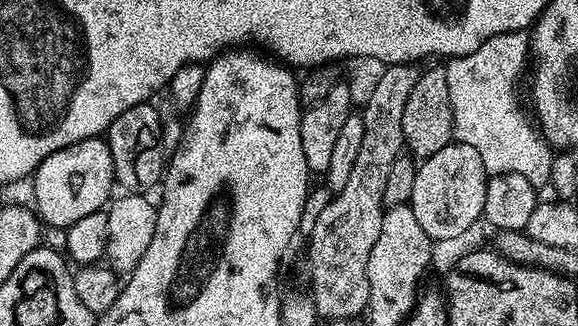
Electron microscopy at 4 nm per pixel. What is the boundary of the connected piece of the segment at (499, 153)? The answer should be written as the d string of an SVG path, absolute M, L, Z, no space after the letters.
M523 31L502 33L498 37L490 37L490 41L482 41L474 53L458 55L447 60L444 67L446 85L449 86L450 105L453 109L453 136L455 142L465 142L478 149L483 155L488 169L510 169L522 174L530 185L537 189L547 188L551 177L553 148L548 146L544 136L540 134L537 124L520 112L516 104L516 78L524 71L524 62L530 59L530 39Z

